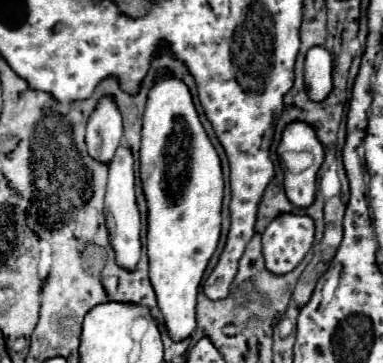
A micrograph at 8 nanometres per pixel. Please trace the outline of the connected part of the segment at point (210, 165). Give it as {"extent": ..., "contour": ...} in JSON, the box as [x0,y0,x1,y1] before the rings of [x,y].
{"extent":[141,69,223,341],"contour":[[[161,69],[153,79],[153,87],[147,95],[147,105],[143,113],[143,131],[141,131],[141,181],[143,193],[149,205],[149,231],[147,231],[147,255],[149,255],[149,277],[157,293],[157,303],[165,317],[171,339],[181,341],[189,337],[195,329],[195,299],[199,283],[203,279],[205,267],[219,243],[221,231],[221,201],[223,201],[223,173],[221,161],[211,145],[189,87],[175,77],[171,71]]]}

